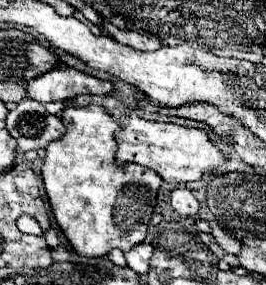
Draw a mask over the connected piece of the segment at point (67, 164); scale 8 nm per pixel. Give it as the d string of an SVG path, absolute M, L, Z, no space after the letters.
M99 105L67 107L61 115L61 121L65 123L67 133L47 147L41 173L53 215L63 233L67 235L71 247L85 257L103 257L115 247L121 251L129 251L133 245L143 243L149 219L153 215L153 207L157 203L157 191L163 185L163 179L155 175L155 171L135 163L125 163L125 167L117 165L115 161L117 141L113 133L119 131L121 125L111 113L107 113L105 107Z

